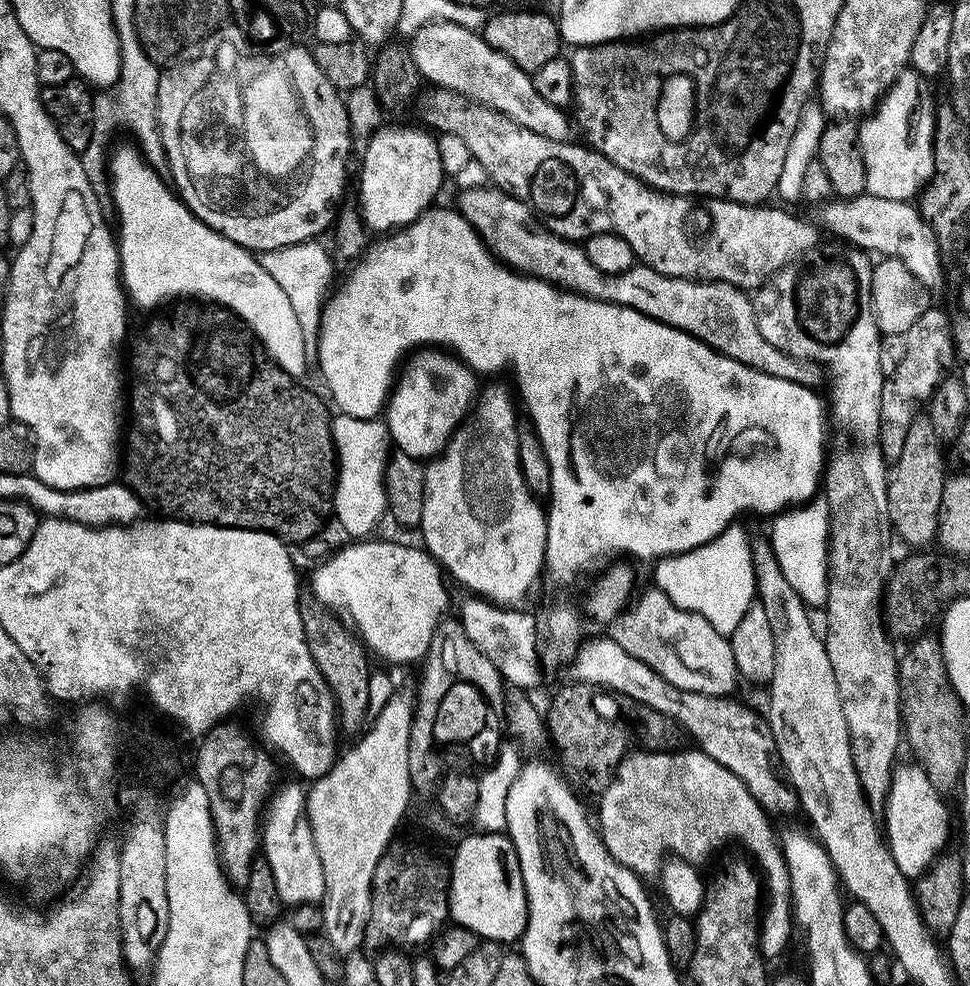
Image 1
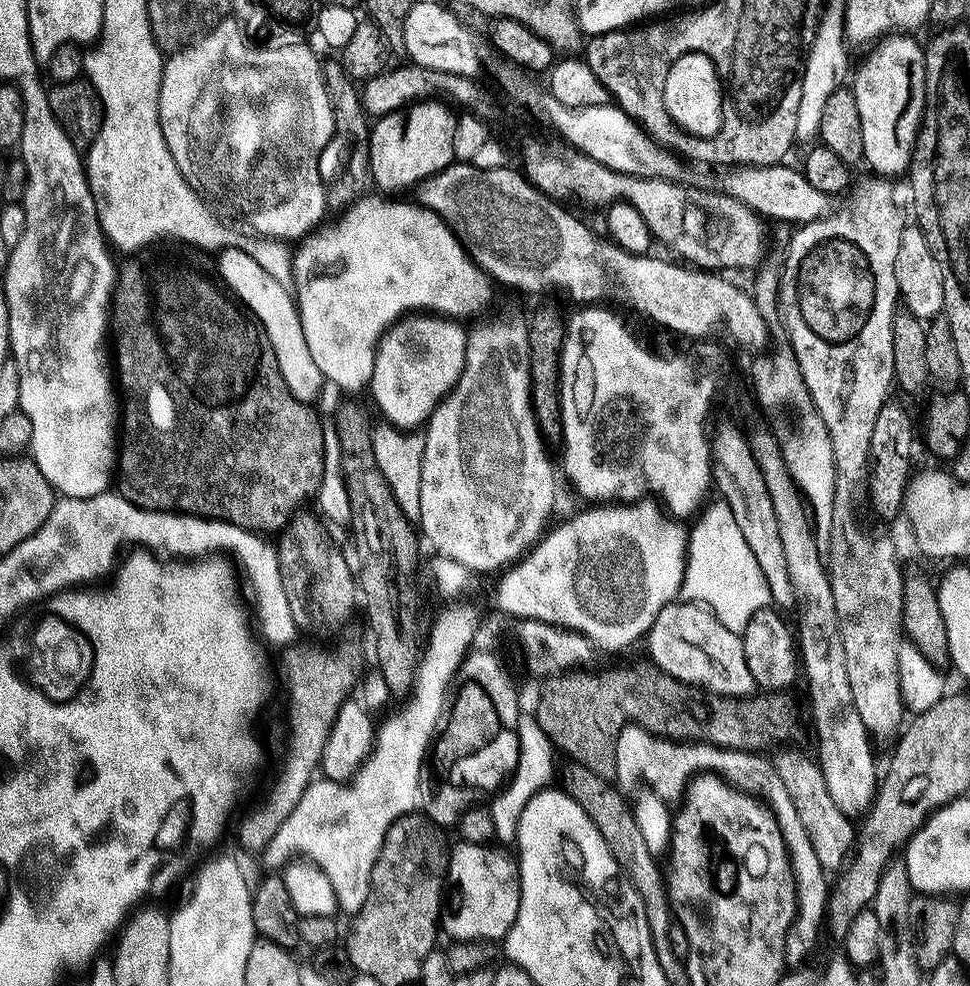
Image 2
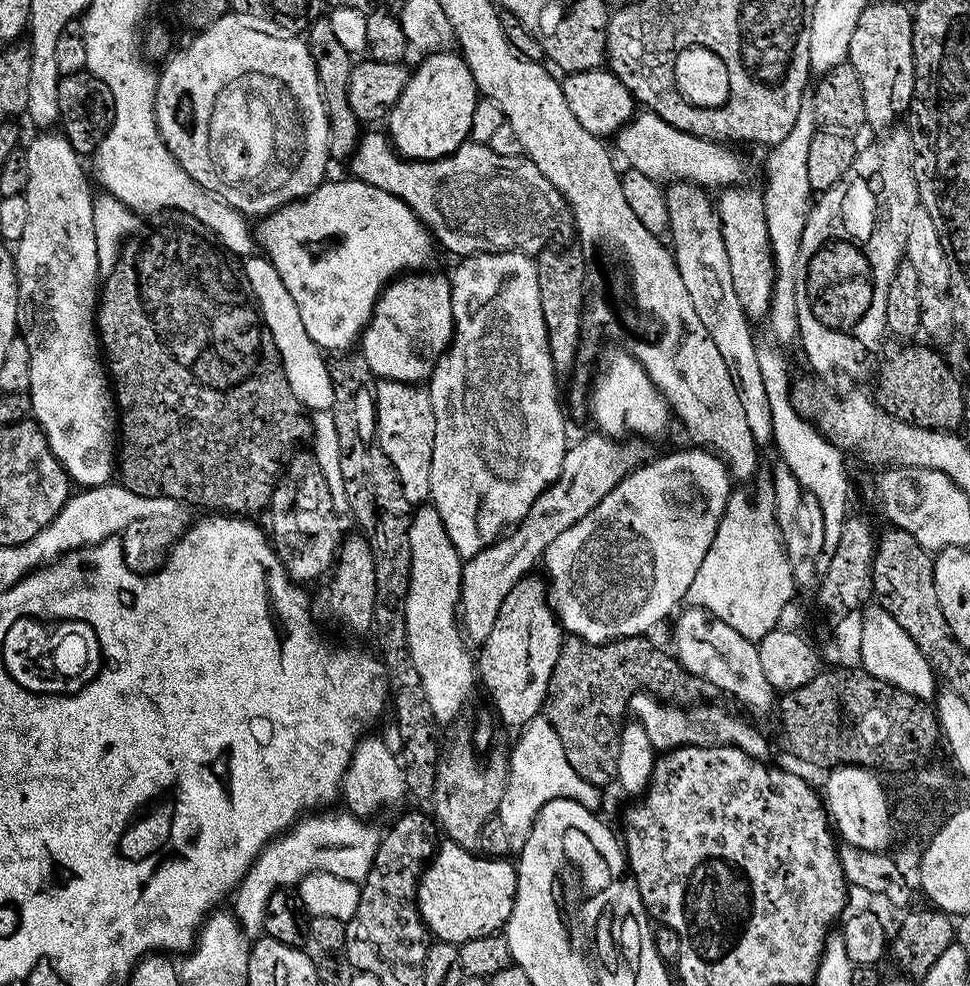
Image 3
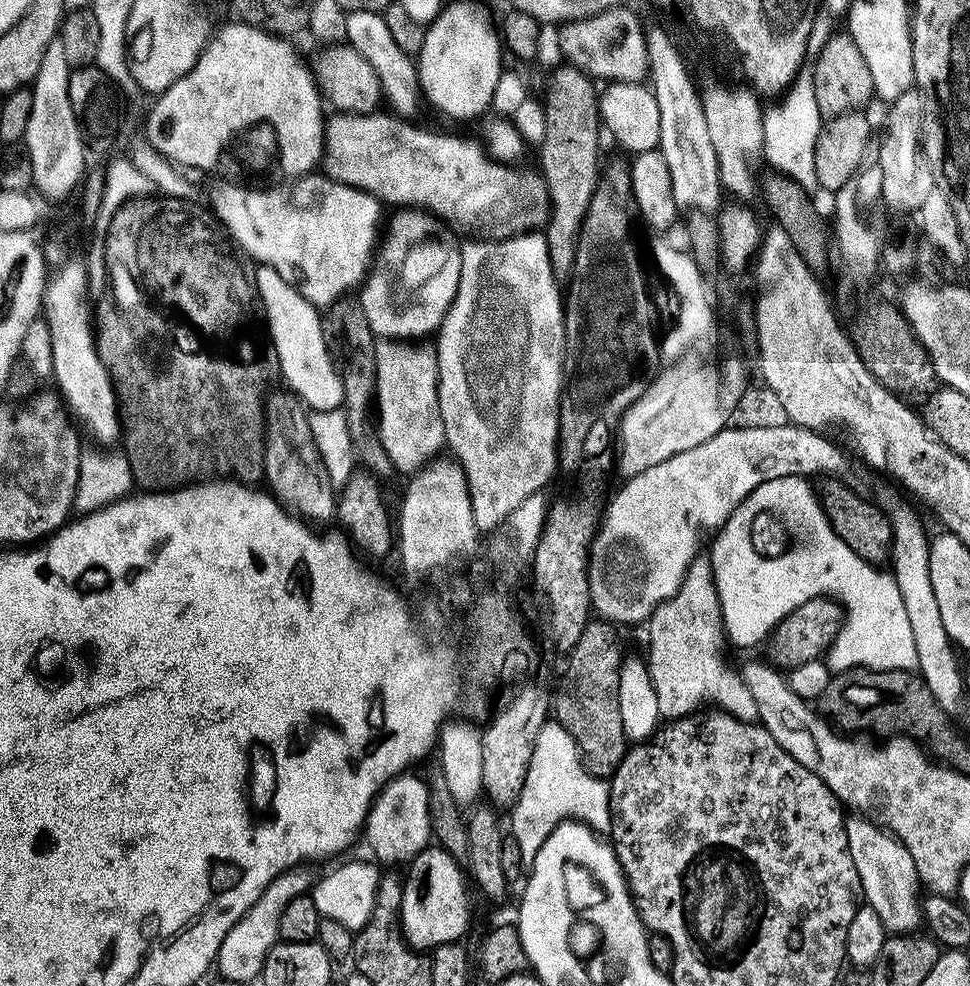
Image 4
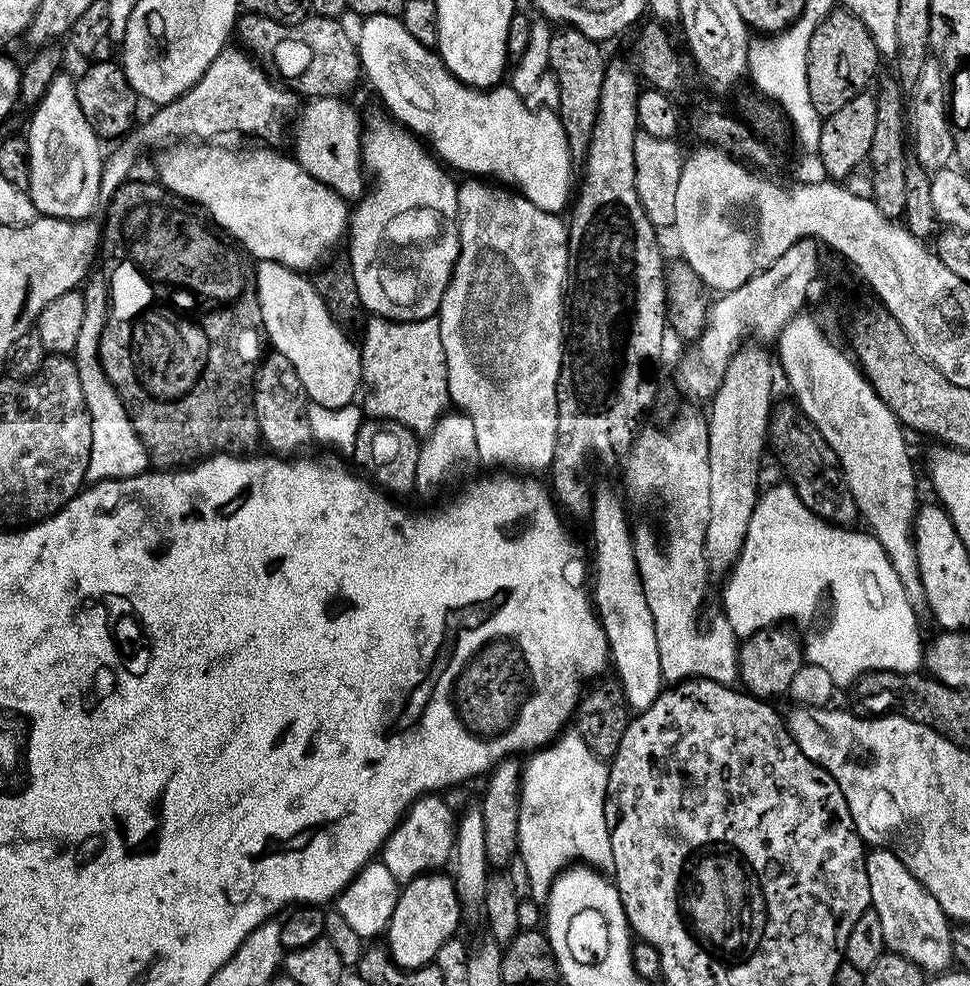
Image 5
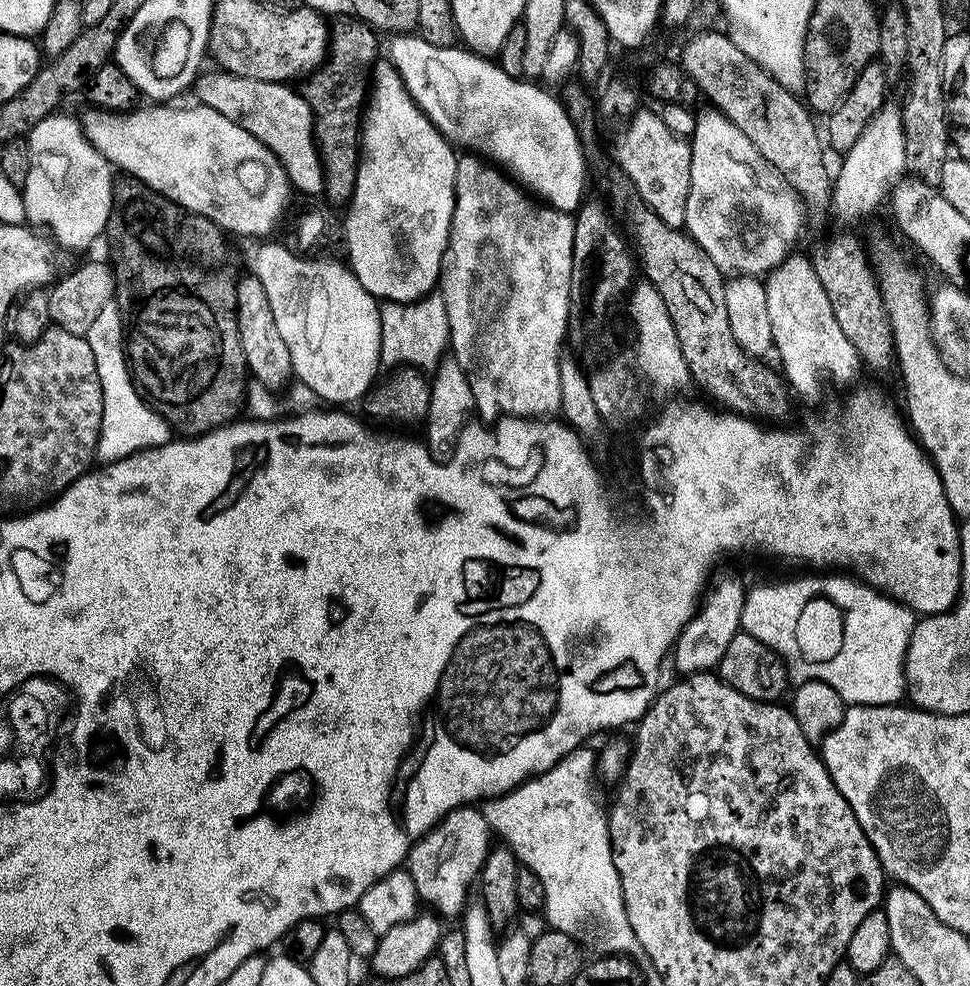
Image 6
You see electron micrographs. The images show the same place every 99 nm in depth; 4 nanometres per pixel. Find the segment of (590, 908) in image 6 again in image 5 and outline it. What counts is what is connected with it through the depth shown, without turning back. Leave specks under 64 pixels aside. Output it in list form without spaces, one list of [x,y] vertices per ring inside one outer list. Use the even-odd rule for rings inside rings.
[[[565,731],[550,744],[531,753],[520,773],[520,813],[518,814],[518,855],[526,862],[530,878],[530,896],[537,902],[547,901],[552,881],[573,862],[583,862],[597,870],[612,866],[610,834],[606,826],[604,799],[608,789],[608,764],[596,755],[579,731]]]

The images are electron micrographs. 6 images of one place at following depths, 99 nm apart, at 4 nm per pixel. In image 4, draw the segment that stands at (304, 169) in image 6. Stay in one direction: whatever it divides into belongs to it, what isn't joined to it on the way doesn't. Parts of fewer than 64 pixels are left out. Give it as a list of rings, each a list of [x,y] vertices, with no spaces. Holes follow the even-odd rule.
[[[384,110],[374,111],[369,114],[369,116],[367,116],[366,114],[354,114],[353,112],[336,112],[335,114],[329,115],[327,117],[326,127],[324,129],[324,159],[322,161],[323,175],[329,176],[331,180],[337,180],[338,182],[342,182],[343,184],[345,184],[346,186],[350,186],[351,188],[357,188],[358,190],[362,190],[363,192],[369,192],[369,194],[375,196],[377,200],[383,202],[385,205],[396,204],[392,206],[411,206],[414,208],[421,209],[425,212],[430,212],[433,216],[436,217],[436,219],[443,220],[444,223],[452,229],[453,233],[456,234],[461,234],[460,232],[472,232],[468,234],[479,234],[485,240],[509,240],[512,236],[520,236],[521,234],[523,234],[523,232],[531,232],[533,230],[539,229],[541,226],[548,224],[550,207],[547,192],[547,182],[544,180],[544,177],[539,171],[533,170],[533,172],[531,172],[531,170],[528,168],[516,168],[520,166],[513,166],[511,163],[505,162],[503,159],[497,159],[496,156],[489,154],[486,151],[485,145],[483,143],[477,142],[477,144],[475,144],[475,142],[472,140],[462,140],[458,136],[443,136],[443,134],[440,132],[427,132],[426,129],[419,128],[418,125],[412,123],[416,122],[413,122],[411,119],[408,118],[401,118],[395,114],[389,114],[387,111]]]

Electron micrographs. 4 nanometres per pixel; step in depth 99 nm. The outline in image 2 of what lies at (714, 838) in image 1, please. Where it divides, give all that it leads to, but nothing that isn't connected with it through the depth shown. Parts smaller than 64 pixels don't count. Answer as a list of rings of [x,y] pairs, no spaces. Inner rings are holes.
[[[629,722],[616,733],[614,749],[614,783],[621,793],[628,794],[631,788],[636,788],[645,780],[647,787],[667,802],[679,801],[683,797],[688,781],[697,774],[715,774],[724,777],[734,788],[747,792],[757,798],[774,805],[776,823],[780,826],[780,833],[784,835],[790,859],[795,872],[796,899],[798,901],[798,915],[786,937],[786,948],[789,953],[796,952],[800,944],[804,944],[816,932],[815,920],[823,921],[826,916],[826,892],[824,880],[820,876],[811,876],[812,868],[816,864],[816,855],[812,849],[810,838],[806,830],[796,817],[796,808],[788,798],[788,791],[784,788],[775,767],[768,764],[755,751],[738,752],[735,748],[718,748],[714,744],[698,744],[695,742],[677,742],[653,736],[641,724]]]

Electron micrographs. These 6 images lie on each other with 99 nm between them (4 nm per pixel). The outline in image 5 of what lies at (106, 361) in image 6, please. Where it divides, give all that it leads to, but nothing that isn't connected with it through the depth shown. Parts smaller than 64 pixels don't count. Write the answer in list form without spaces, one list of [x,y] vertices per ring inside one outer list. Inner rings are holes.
[[[95,278],[83,285],[84,314],[82,330],[78,330],[78,342],[74,349],[74,359],[78,378],[82,378],[82,394],[86,398],[88,413],[92,419],[92,449],[88,459],[88,480],[117,480],[130,478],[149,471],[150,453],[142,438],[137,434],[126,406],[116,392],[100,365],[100,339],[102,330],[108,327],[110,311],[110,288]]]

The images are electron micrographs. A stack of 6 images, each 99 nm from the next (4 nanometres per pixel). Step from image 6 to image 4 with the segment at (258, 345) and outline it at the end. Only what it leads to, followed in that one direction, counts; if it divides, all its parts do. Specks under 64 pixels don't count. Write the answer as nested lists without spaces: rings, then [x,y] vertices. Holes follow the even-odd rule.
[[[273,391],[264,402],[264,480],[267,491],[271,492],[288,509],[289,513],[305,521],[328,519],[331,521],[336,515],[338,496],[333,489],[326,466],[323,465],[322,454],[315,445],[314,435],[311,433],[308,421],[309,409],[295,392],[283,391]]]

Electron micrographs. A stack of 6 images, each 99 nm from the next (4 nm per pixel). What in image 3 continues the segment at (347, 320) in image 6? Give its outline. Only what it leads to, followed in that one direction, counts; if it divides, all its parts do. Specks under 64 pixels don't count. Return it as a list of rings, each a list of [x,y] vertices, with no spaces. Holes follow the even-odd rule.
[[[260,254],[247,257],[242,267],[244,279],[247,280],[249,289],[258,303],[267,335],[274,338],[274,346],[286,370],[290,390],[294,390],[305,409],[331,409],[334,402],[334,386],[329,365],[324,365],[325,353],[313,342],[310,334],[306,334],[306,326],[302,326],[302,314],[298,314],[298,306],[294,298],[290,298],[290,290],[286,290],[282,278],[278,278],[278,270],[274,270],[271,260]]]

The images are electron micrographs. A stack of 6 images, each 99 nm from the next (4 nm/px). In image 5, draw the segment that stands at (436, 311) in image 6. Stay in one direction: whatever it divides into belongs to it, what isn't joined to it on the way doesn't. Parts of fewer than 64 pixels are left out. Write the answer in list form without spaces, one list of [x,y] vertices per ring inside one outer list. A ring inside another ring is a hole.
[[[374,315],[366,319],[364,340],[360,342],[360,402],[365,415],[398,421],[418,436],[427,435],[450,404],[439,319],[390,320]]]

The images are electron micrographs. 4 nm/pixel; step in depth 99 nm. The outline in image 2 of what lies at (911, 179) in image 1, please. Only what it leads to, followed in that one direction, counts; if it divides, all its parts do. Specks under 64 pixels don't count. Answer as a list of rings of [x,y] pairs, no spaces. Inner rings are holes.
[[[893,34],[877,40],[867,49],[868,57],[860,64],[856,72],[856,81],[850,84],[850,91],[858,102],[858,118],[862,122],[862,150],[864,151],[863,163],[872,167],[871,171],[881,178],[896,178],[896,175],[907,173],[912,162],[912,151],[916,145],[916,136],[920,133],[920,120],[924,116],[924,83],[926,82],[926,66],[924,65],[924,48],[916,41],[917,37],[912,34]]]

